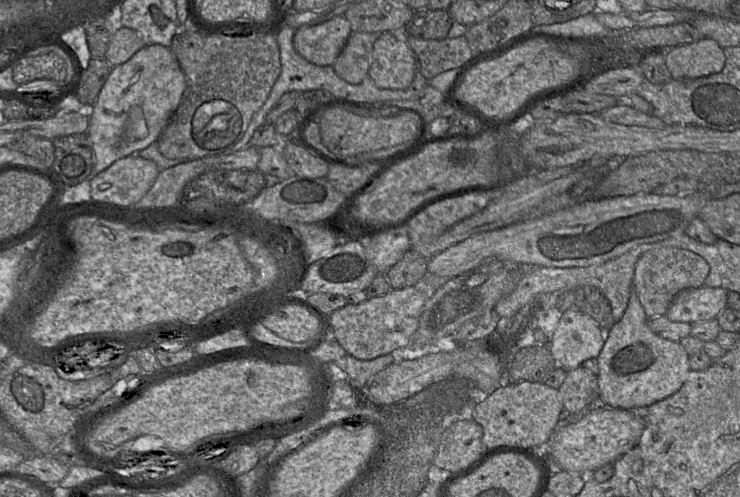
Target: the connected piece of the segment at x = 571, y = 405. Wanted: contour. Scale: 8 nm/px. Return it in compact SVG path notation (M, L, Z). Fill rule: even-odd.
M580 366L568 371L558 392L565 409L570 413L580 413L599 398L597 376Z

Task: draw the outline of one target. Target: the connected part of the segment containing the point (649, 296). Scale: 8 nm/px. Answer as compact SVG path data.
M664 247L645 252L637 261L633 287L647 318L665 315L674 298L683 290L704 286L709 264L701 256L685 249Z

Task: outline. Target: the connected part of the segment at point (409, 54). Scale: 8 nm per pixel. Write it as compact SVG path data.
M382 32L373 45L369 76L377 87L405 90L416 73L416 55L392 32Z

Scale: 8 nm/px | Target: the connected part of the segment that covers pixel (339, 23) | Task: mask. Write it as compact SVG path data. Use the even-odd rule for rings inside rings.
M345 15L316 25L296 29L293 45L307 61L319 66L332 66L352 33Z

